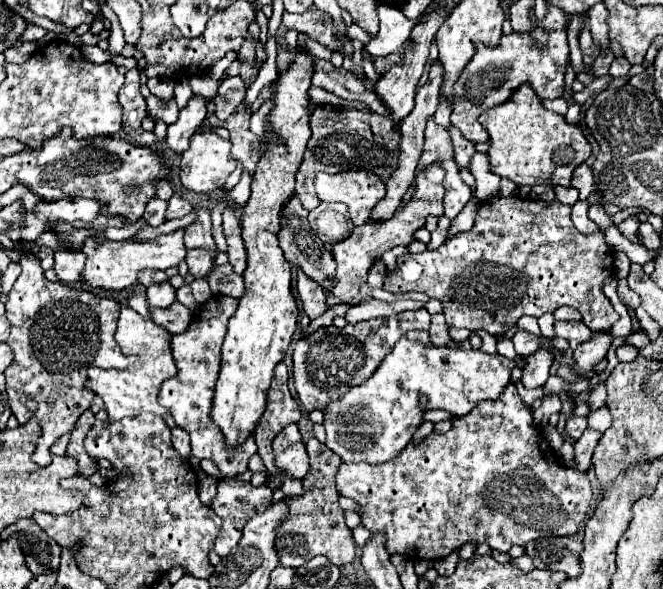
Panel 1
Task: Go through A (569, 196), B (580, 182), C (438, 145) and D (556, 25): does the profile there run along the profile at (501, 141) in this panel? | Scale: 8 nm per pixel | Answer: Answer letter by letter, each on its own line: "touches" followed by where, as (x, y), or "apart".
A: touches (562, 186)
B: touches (572, 174)
C: apart
D: touches (503, 103)

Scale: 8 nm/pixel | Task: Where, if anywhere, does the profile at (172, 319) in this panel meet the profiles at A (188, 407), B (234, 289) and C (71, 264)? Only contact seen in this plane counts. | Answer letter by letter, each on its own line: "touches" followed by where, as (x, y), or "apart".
A: touches (186, 328)
B: apart
C: apart

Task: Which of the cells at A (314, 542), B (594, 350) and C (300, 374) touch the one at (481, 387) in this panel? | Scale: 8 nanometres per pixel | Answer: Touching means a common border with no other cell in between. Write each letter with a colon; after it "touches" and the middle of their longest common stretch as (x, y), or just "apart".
A: touches (334, 452)
B: apart
C: touches (366, 378)

